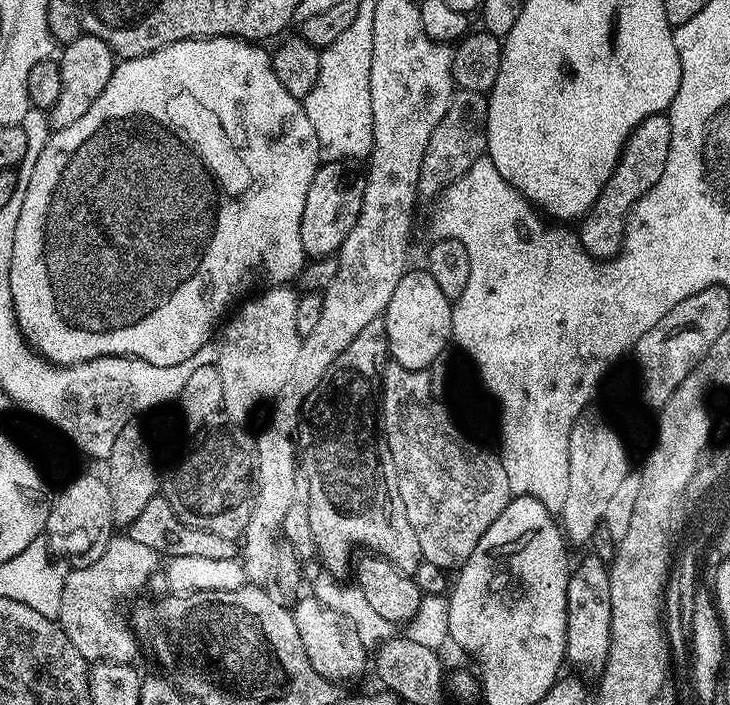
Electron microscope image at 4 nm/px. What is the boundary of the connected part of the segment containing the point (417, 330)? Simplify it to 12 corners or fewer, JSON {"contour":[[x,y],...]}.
{"contour":[[405,271],[382,317],[391,363],[431,369],[453,301]]}

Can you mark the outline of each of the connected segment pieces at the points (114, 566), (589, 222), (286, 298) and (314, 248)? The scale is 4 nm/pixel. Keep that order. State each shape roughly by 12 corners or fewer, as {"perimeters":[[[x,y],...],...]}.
{"perimeters":[[[116,534],[65,575],[58,623],[84,660],[137,663],[124,603],[161,557]],[[667,115],[624,143],[602,194],[578,224],[580,245],[611,260],[629,212],[662,178]],[[298,296],[245,299],[214,365],[223,415],[246,423],[298,359]],[[324,162],[302,210],[305,257],[336,256],[362,191]]]}

